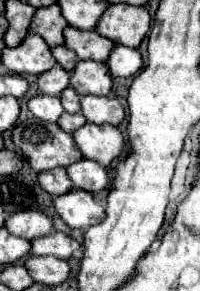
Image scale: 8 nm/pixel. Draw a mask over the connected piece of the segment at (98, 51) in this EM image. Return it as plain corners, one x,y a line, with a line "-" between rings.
68,26
64,30
64,38
66,38
66,46
78,54
78,60
106,62
110,56
110,50
114,48
114,42
100,36
96,30
84,32

